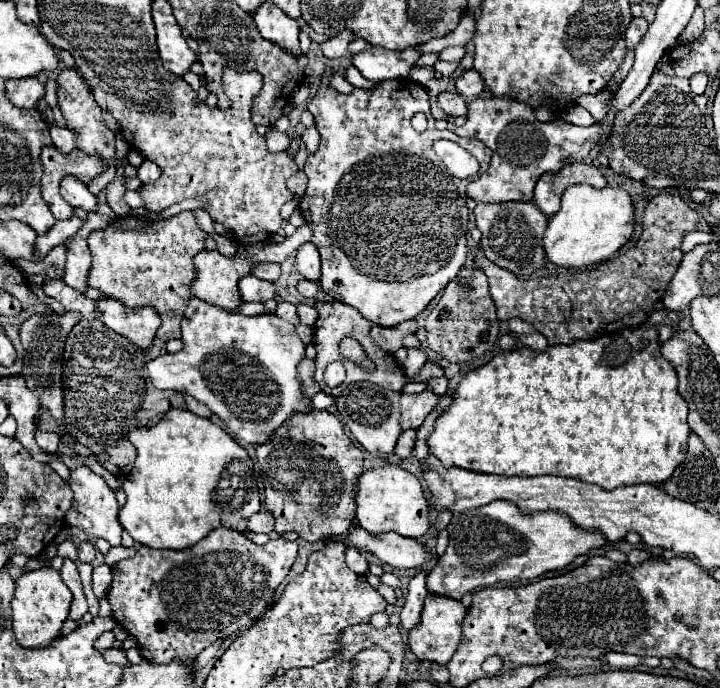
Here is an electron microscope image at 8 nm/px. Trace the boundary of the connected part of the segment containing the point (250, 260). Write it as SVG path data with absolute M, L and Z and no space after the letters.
M309 225L299 227L291 237L285 237L283 243L257 243L257 245L239 245L235 257L225 257L219 251L201 251L195 257L195 267L197 267L197 279L193 281L193 295L203 299L209 305L221 307L229 313L235 313L239 309L239 305L243 303L241 295L239 295L239 279L247 277L253 273L257 263L263 261L273 261L273 263L281 263L285 261L285 257L289 257L299 245L307 243L311 239L311 229Z

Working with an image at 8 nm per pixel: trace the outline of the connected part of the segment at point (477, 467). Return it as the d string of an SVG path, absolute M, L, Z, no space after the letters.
M625 329L615 335L603 335L589 341L577 341L569 347L547 347L543 353L529 351L527 347L503 351L495 355L487 365L469 371L455 389L453 403L437 417L431 435L425 439L431 453L443 463L443 467L461 467L475 473L495 473L495 475L519 475L519 477L537 477L537 475L555 475L555 477L569 477L579 479L585 483L599 485L601 489L615 489L621 485L637 485L637 483L651 483L661 485L669 479L675 467L685 459L687 453L687 407L677 391L677 373L673 365L661 357L661 343L657 343L657 329Z

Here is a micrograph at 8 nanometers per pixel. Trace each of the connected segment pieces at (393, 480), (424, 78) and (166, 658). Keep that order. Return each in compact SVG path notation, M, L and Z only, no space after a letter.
M387 465L381 469L371 469L359 477L359 491L355 495L357 503L357 521L359 525L373 533L395 531L403 537L423 537L431 525L429 521L429 503L423 495L421 483L415 475L401 469L399 465Z
M413 67L411 69L411 79L415 81L415 83L421 83L421 85L425 85L429 79L433 79L435 77L435 71L433 71L433 67Z
M219 527L201 539L201 543L183 551L159 551L141 547L133 559L125 559L113 565L113 583L107 599L111 603L113 617L121 627L137 637L139 651L147 661L163 665L171 661L191 663L205 647L217 639L231 637L241 627L247 627L257 617L261 617L267 607L273 605L273 595L287 577L295 557L297 541L269 539L267 545L255 545L243 533Z

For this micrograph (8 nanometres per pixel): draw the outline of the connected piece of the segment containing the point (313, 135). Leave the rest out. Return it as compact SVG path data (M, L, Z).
M309 127L309 129L305 129L305 131L303 131L303 137L301 137L301 141L305 143L307 151L309 151L309 153L313 153L313 151L317 149L317 145L319 145L319 131L317 131L315 127Z

